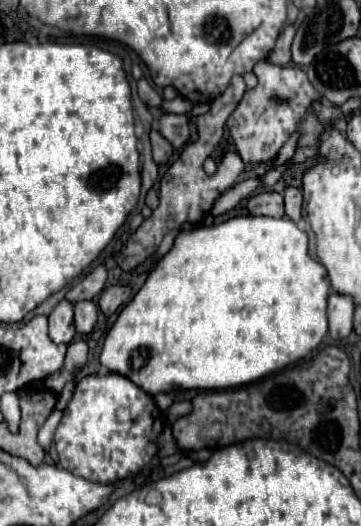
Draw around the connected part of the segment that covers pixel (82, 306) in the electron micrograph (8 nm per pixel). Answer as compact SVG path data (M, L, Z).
M80 301L74 305L74 323L80 337L88 337L96 325L98 307L94 301Z

